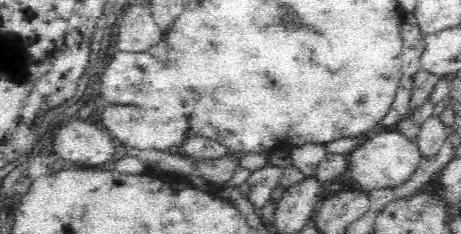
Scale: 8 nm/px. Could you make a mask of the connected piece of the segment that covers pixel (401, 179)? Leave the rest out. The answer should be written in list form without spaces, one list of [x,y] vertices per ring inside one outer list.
[[[384,129],[370,135],[346,155],[347,169],[350,170],[352,179],[364,190],[395,188],[403,185],[423,159],[415,142],[397,129]]]

